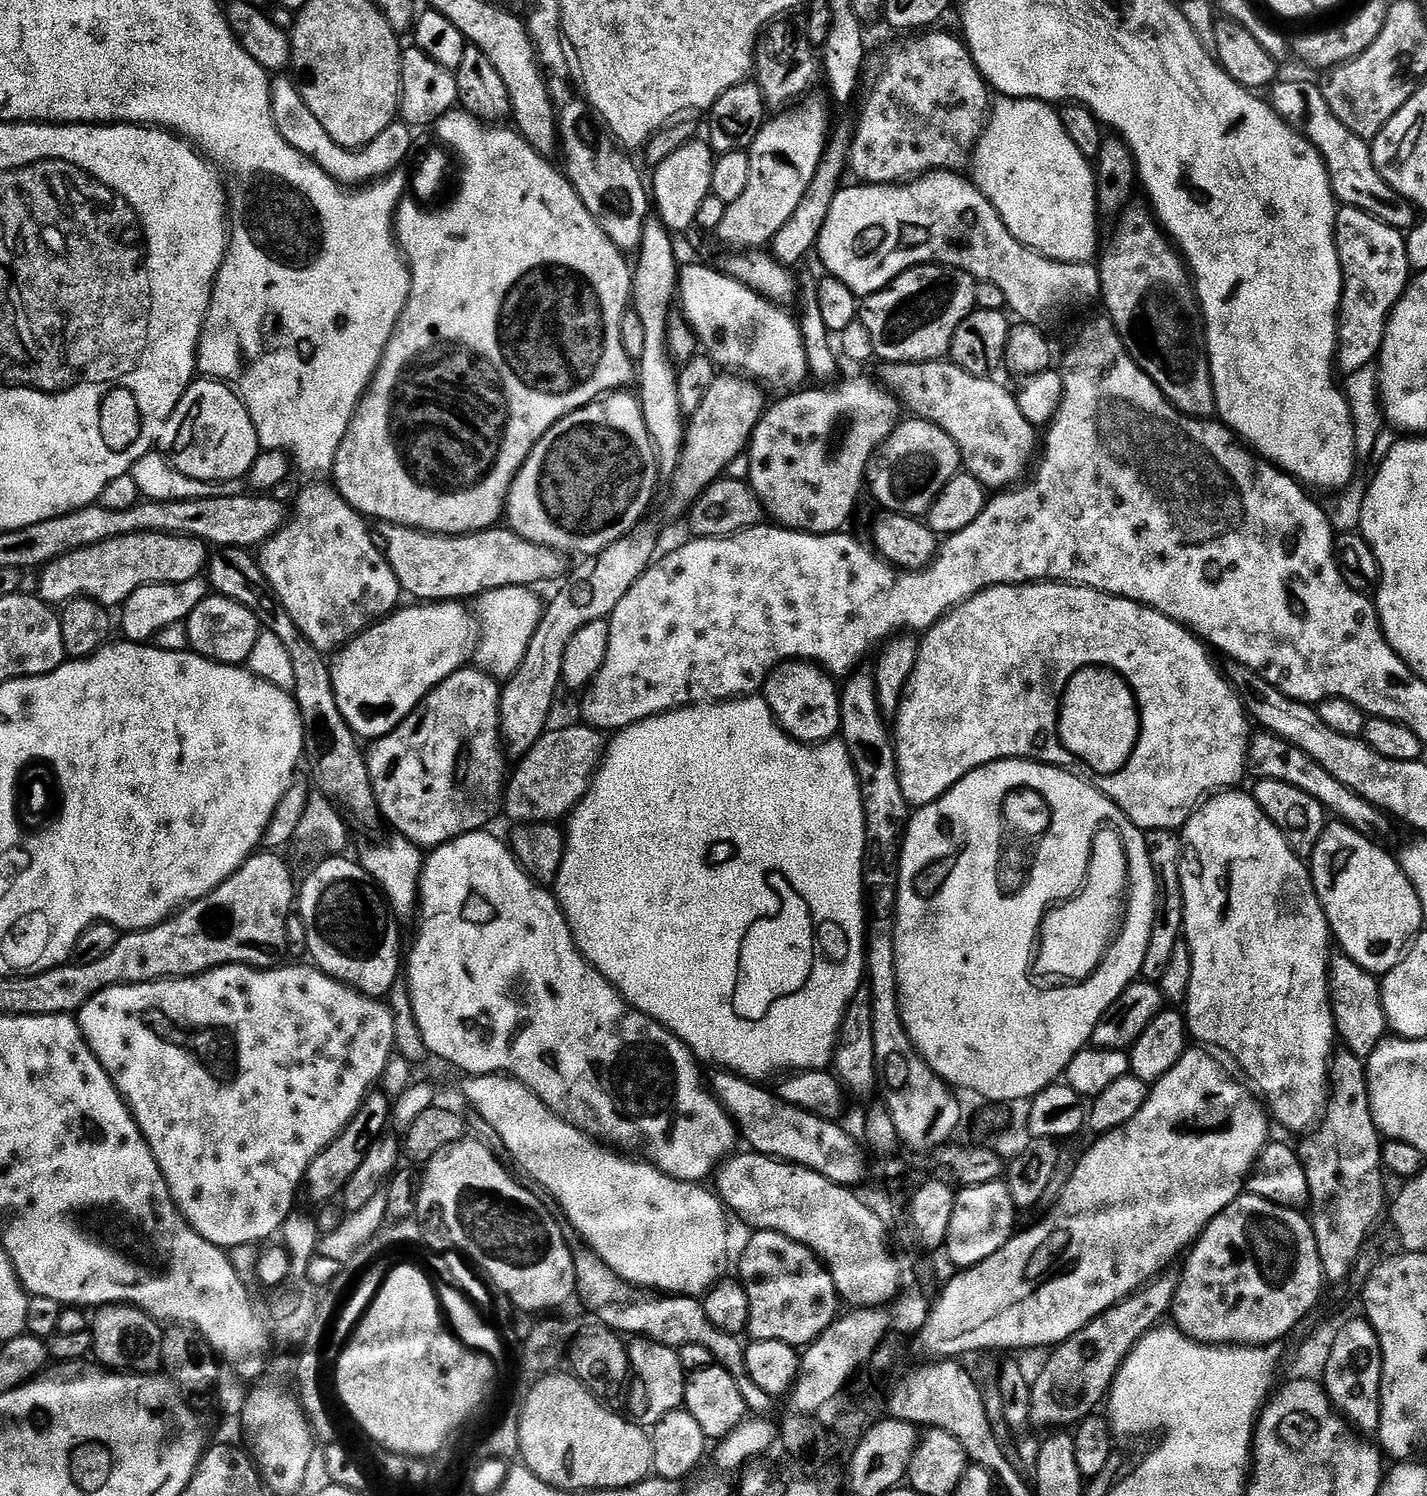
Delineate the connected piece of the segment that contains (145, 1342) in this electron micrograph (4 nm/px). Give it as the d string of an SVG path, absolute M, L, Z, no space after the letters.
M101 1304L91 1313L90 1331L91 1355L105 1369L123 1370L128 1374L156 1374L161 1371L164 1332L158 1321L141 1308L135 1308L133 1304Z

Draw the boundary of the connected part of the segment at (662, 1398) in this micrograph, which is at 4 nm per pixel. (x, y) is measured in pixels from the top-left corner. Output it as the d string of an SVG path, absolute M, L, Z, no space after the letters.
M643 1338L633 1339L631 1343L627 1345L628 1366L632 1379L630 1384L632 1413L630 1416L639 1428L650 1430L662 1418L666 1418L666 1414L684 1408L686 1373L677 1349Z

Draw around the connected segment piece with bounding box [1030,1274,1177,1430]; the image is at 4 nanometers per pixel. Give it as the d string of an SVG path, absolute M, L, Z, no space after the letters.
M1161 1274L1151 1282L1144 1285L1139 1292L1133 1292L1125 1298L1121 1304L1115 1304L1110 1310L1106 1310L1098 1318L1091 1320L1078 1334L1074 1334L1069 1340L1055 1345L1051 1349L1048 1361L1044 1369L1031 1381L1032 1401L1030 1402L1030 1424L1036 1428L1052 1428L1048 1430L1064 1430L1069 1426L1075 1426L1081 1420L1085 1420L1097 1411L1096 1408L1105 1403L1106 1397L1112 1387L1112 1381L1116 1379L1116 1371L1124 1365L1124 1359L1132 1352L1132 1347L1153 1328L1161 1323L1160 1320L1172 1311L1172 1299L1176 1293L1175 1275Z

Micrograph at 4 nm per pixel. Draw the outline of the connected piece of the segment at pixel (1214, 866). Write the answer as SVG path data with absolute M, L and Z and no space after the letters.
M1220 790L1209 795L1193 812L1182 829L1182 863L1180 866L1180 881L1184 895L1184 935L1189 950L1192 952L1193 977L1186 999L1186 1019L1188 1030L1193 1041L1204 1046L1217 1044L1225 1048L1242 1067L1248 1071L1248 1076L1260 1087L1259 1095L1266 1101L1267 1111L1271 1119L1276 1120L1284 1128L1292 1132L1304 1134L1321 1119L1330 1095L1330 1065L1334 1055L1334 1047L1338 1037L1336 1023L1332 1013L1332 1000L1328 996L1328 940L1330 944L1330 929L1324 913L1322 902L1316 893L1309 865L1301 857L1294 854L1288 840L1270 818L1266 818L1258 802L1247 791Z

